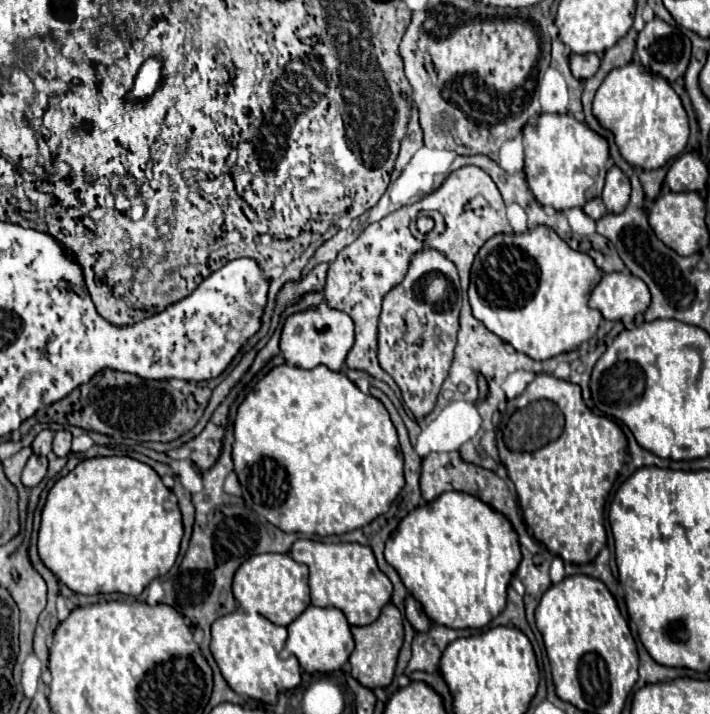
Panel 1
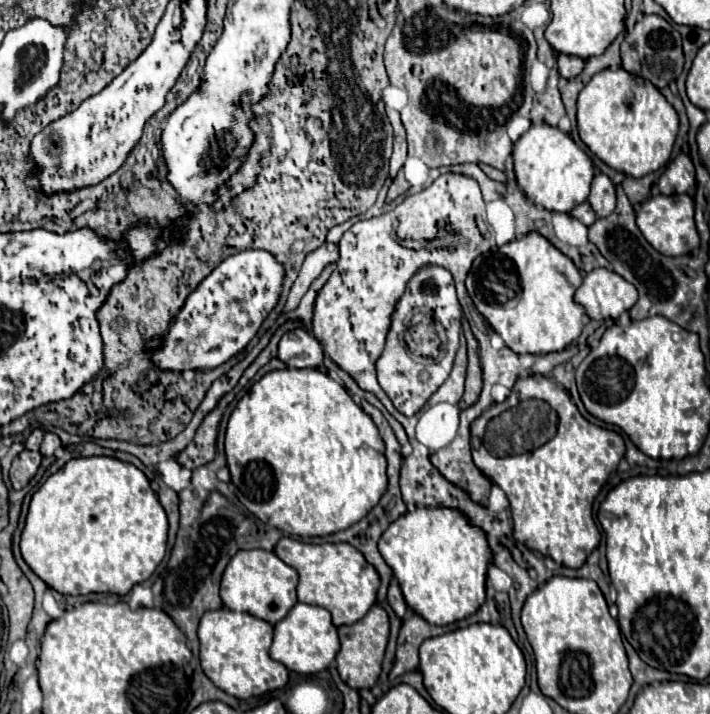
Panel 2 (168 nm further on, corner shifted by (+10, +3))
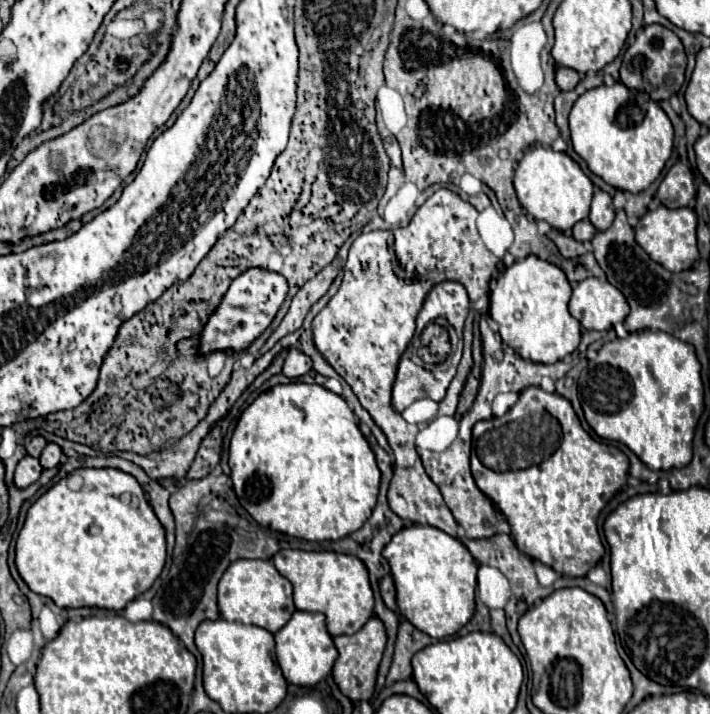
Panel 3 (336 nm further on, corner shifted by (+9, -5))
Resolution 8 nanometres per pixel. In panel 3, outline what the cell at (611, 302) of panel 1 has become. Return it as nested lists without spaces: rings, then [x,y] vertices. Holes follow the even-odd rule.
[[[587,278],[573,288],[569,312],[587,330],[609,330],[627,318],[629,304],[623,292],[607,280]]]

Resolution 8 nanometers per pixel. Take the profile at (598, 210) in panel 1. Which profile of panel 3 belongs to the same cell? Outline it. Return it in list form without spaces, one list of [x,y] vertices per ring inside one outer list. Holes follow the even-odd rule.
[[[581,220],[573,226],[573,238],[579,240],[579,242],[585,242],[585,240],[591,240],[595,236],[595,226],[589,222],[589,220]]]

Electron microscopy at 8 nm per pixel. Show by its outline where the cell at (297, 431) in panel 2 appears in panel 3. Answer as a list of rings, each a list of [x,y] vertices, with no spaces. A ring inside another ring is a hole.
[[[305,382],[277,384],[243,410],[231,436],[229,468],[241,506],[263,528],[313,542],[339,540],[359,530],[375,508],[381,482],[373,448],[361,434],[357,416],[347,402],[325,386]]]

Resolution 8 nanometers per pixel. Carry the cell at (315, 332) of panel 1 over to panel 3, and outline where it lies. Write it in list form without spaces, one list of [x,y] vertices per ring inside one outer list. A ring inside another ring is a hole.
[[[291,348],[285,358],[285,364],[283,364],[283,374],[287,378],[299,378],[299,376],[307,374],[311,368],[313,368],[311,358],[307,354],[303,354],[299,348]]]

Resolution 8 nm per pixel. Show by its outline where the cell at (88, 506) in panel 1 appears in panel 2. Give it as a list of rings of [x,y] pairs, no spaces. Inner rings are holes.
[[[74,458],[34,492],[20,540],[20,552],[30,570],[60,594],[78,596],[108,592],[124,596],[132,586],[146,582],[162,562],[166,554],[166,534],[166,512],[144,472],[118,458]]]

